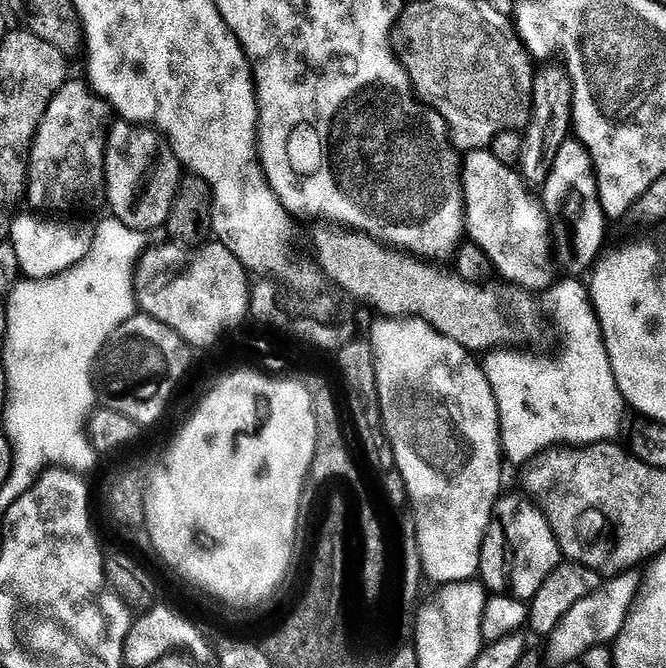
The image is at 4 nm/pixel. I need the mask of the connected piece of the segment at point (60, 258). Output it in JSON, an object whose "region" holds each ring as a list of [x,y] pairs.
{"region":[[[34,212],[18,217],[13,226],[10,241],[19,260],[19,271],[27,278],[44,280],[80,264],[89,255],[96,241],[96,230],[84,223],[75,226],[64,218],[47,218]]]}

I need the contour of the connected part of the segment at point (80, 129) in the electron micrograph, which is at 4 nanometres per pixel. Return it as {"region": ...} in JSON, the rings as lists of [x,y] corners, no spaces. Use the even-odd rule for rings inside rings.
{"region":[[[70,78],[62,90],[54,94],[38,126],[28,159],[26,197],[33,204],[33,209],[45,208],[44,212],[48,214],[68,214],[64,212],[96,208],[105,203],[110,191],[106,186],[110,105],[83,79],[80,80]]]}

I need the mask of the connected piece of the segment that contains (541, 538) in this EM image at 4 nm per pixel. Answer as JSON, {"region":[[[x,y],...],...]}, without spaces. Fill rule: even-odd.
{"region":[[[501,495],[492,511],[492,525],[484,535],[479,579],[492,594],[515,593],[519,582],[530,582],[533,589],[542,586],[542,582],[562,562],[560,544],[548,515],[531,495],[523,495]]]}

